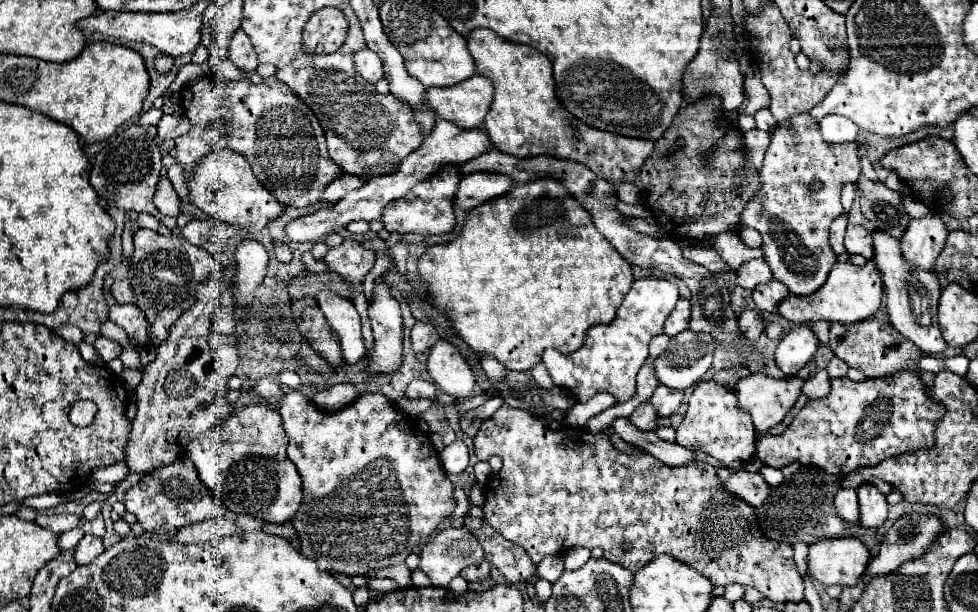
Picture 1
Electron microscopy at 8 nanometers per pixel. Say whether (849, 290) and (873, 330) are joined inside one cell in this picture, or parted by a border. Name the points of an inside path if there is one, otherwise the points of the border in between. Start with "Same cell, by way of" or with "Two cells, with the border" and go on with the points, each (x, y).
Two cells, with the border (830, 323), (841, 323), (842, 325), (856, 325), (857, 322), (869, 321), (872, 317), (877, 316)

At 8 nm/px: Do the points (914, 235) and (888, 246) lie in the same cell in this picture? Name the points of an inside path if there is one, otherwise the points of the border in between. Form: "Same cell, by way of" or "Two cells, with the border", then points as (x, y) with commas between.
Two cells, with the border (900, 239), (901, 250), (906, 261), (911, 261), (916, 263), (917, 266), (924, 267), (925, 270), (932, 271)

